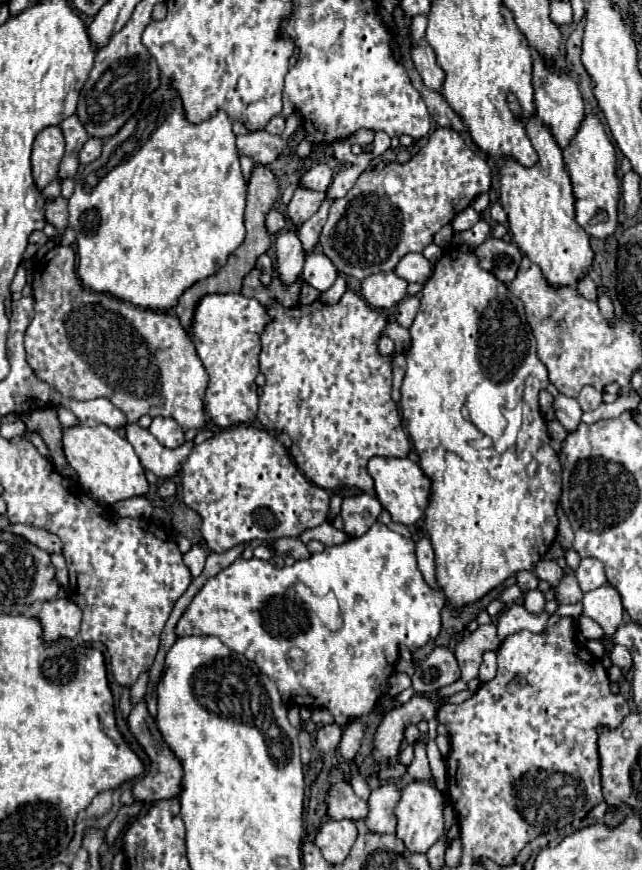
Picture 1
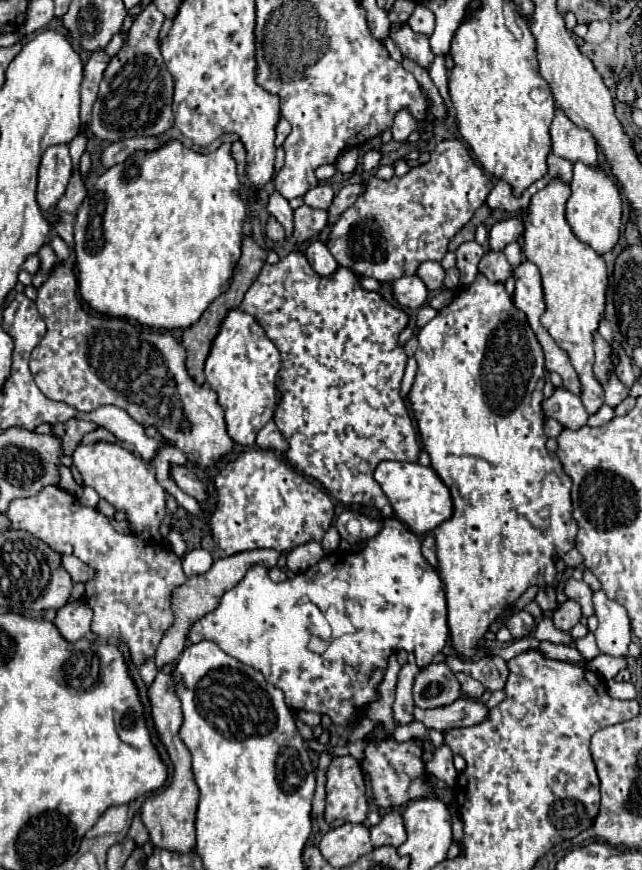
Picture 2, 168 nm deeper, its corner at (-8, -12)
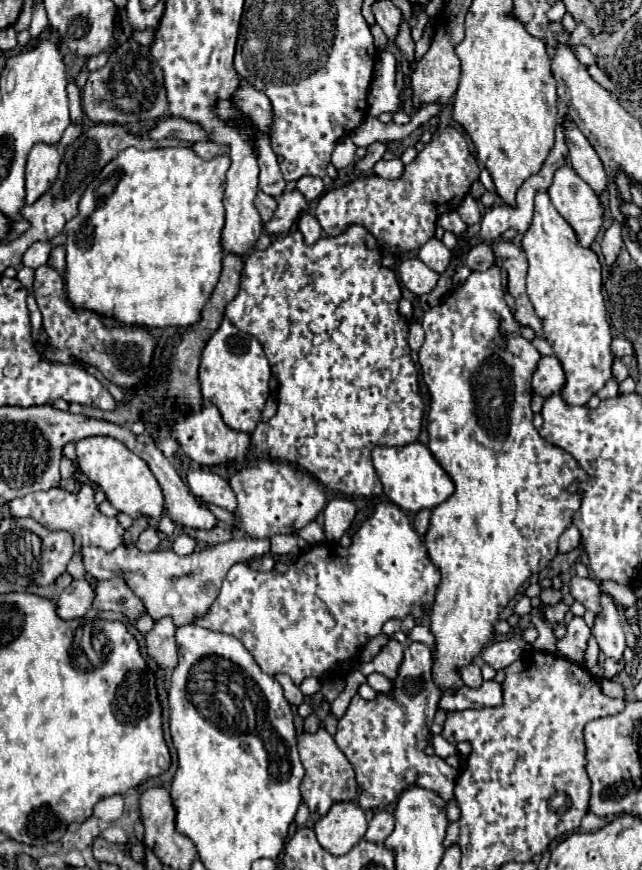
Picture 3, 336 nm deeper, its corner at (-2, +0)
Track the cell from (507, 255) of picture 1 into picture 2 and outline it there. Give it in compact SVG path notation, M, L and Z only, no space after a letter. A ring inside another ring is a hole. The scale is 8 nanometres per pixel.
M486 253L480 263L478 263L478 271L482 275L486 275L492 283L504 283L510 277L510 265L504 257L504 253Z

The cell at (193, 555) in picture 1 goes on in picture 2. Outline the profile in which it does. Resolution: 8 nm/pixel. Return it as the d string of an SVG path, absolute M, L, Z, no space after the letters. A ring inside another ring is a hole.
M194 549L194 551L186 553L182 559L182 567L188 577L206 573L206 569L210 569L210 565L212 565L212 555L206 549Z

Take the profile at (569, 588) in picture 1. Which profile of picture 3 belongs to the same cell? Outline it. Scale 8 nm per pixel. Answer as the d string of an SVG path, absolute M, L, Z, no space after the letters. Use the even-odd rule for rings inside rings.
M558 601L556 605L546 605L544 607L544 619L552 625L558 625L558 623L564 623L566 619L566 613L570 611L570 605L566 601Z

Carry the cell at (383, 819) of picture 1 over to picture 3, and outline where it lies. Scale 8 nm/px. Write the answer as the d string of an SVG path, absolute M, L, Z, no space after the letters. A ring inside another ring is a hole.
M376 811L372 821L368 823L368 831L364 837L374 843L384 843L392 833L392 829L394 829L394 815L388 811Z

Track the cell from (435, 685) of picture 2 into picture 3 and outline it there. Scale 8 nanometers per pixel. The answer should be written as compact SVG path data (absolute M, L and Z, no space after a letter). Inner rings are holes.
M410 643L404 651L398 677L392 683L392 697L378 693L376 701L364 701L360 695L354 695L346 715L338 721L336 743L356 771L360 787L358 803L362 809L384 809L404 789L414 785L440 793L444 801L454 799L458 771L446 765L444 759L424 753L432 737L430 725L442 697L442 689L432 677L432 665L432 649L422 643Z

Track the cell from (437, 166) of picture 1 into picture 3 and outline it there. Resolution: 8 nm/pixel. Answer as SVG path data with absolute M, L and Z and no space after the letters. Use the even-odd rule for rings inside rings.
M446 127L404 167L402 177L382 179L378 175L368 175L324 193L316 207L316 219L326 237L338 237L348 227L362 225L376 237L376 249L382 257L392 255L400 259L434 237L438 217L460 207L472 183L478 181L478 175L478 161L470 153L464 135L456 127Z

